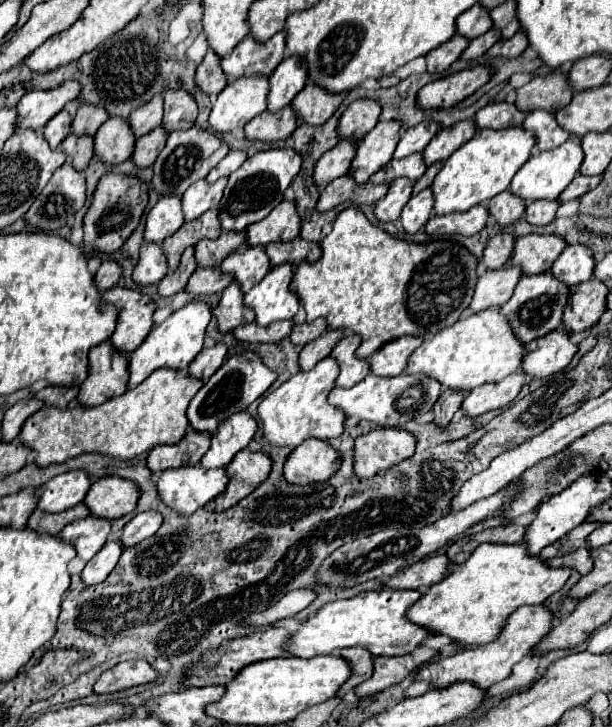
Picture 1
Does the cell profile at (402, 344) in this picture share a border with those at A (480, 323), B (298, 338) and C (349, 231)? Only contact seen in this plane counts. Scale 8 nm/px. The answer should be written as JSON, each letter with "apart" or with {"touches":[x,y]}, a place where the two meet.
{"A":{"touches":[411,354]},"B":"apart","C":{"touches":[395,339]}}

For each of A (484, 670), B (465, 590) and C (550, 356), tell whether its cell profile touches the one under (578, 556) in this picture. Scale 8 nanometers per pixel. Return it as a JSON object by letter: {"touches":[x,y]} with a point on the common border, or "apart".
{"A":"apart","B":{"touches":[558,566]},"C":"apart"}

